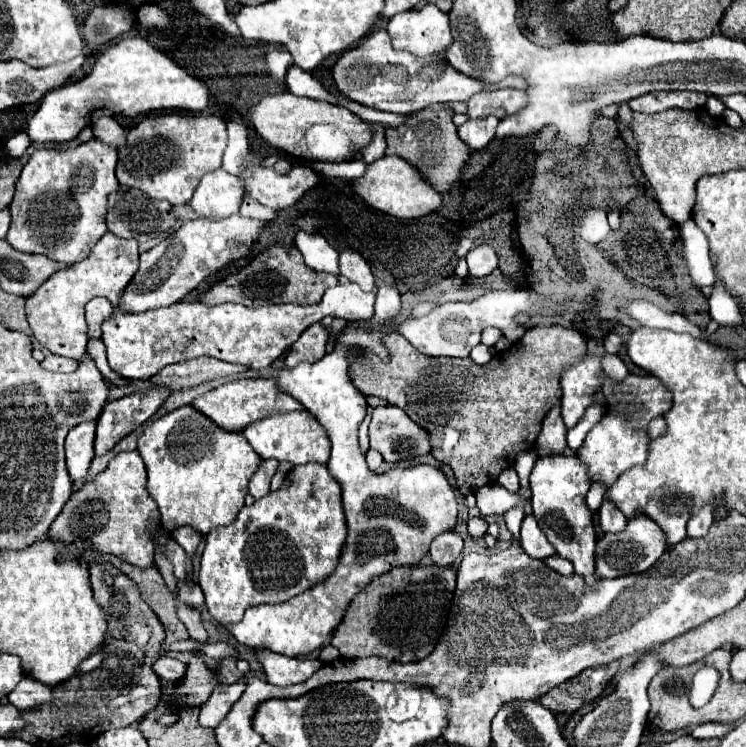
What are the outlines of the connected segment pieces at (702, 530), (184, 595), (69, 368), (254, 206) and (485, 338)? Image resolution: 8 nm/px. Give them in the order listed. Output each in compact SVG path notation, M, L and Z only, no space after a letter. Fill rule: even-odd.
M706 502L688 522L688 534L694 536L694 538L700 538L700 536L706 536L708 528L712 526L714 522L714 508L710 502Z
M192 582L178 584L178 598L182 598L184 604L194 606L194 608L204 606L204 594L202 594L202 590L200 590L200 586L196 586Z
M46 354L46 358L40 362L46 370L52 370L52 372L74 372L78 362L76 360L70 360L70 358L60 358L56 354Z
M249 196L244 198L242 202L242 208L240 208L240 214L242 216L250 216L250 218L256 218L256 220L262 220L262 222L268 222L274 218L274 212L266 206L262 206L258 200L254 200Z
M488 326L486 330L482 330L482 344L486 344L486 346L494 346L498 340L502 338L502 332L498 330L498 328L492 328L492 326Z

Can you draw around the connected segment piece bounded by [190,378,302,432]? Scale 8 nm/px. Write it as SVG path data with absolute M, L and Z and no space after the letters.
M242 378L242 380L234 380L228 384L216 386L214 390L208 390L206 394L198 396L190 406L228 432L242 432L248 424L252 424L260 418L266 418L274 412L302 410L302 404L298 400L284 394L282 390L276 388L274 382L264 380L264 378Z

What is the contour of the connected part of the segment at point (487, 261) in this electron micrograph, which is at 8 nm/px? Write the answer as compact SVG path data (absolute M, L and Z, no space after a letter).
M482 244L482 246L468 252L466 262L468 262L468 268L470 268L470 276L482 278L482 276L488 276L492 270L496 270L498 256L496 256L492 246Z

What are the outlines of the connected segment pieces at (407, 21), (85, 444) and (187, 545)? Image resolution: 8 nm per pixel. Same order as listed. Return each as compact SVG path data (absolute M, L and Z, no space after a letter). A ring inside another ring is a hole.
M434 4L396 14L388 20L386 30L396 50L408 50L414 56L442 54L452 42L448 14L440 12Z
M90 420L74 426L66 436L66 464L72 480L80 480L88 472L94 458L94 432L96 420Z
M190 526L182 528L182 530L174 530L172 538L186 550L186 552L194 552L194 548L198 546L198 542L202 540L202 534L198 534L196 530L190 530Z

